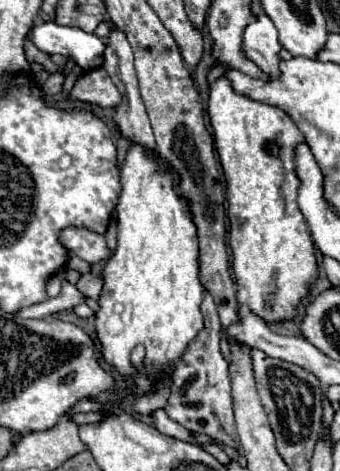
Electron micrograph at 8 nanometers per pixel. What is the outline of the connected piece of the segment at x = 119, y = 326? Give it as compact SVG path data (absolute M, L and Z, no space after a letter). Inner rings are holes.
M130 145L126 161L120 169L122 193L118 197L118 247L102 269L102 293L98 299L100 309L96 311L96 335L100 343L102 359L120 373L124 379L132 379L142 373L150 379L152 391L138 395L134 399L134 411L140 415L152 415L158 409L166 407L166 397L170 397L170 373L174 371L176 361L190 347L190 343L204 329L200 303L202 303L202 283L198 279L198 241L196 227L192 223L188 203L180 199L172 185L176 175L172 175L166 165L158 159L148 157L148 153L140 145ZM142 343L146 347L146 355L142 367L136 367L130 361L132 349Z

